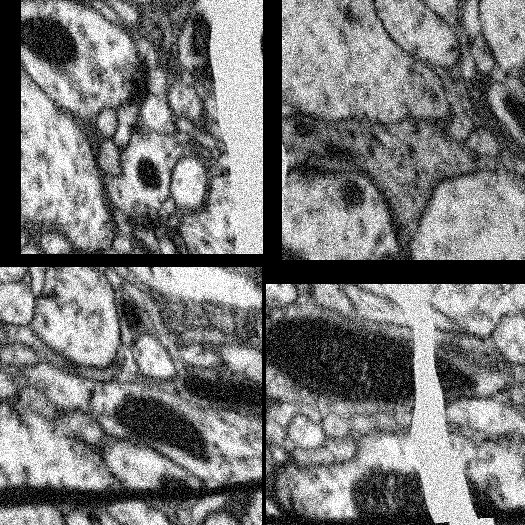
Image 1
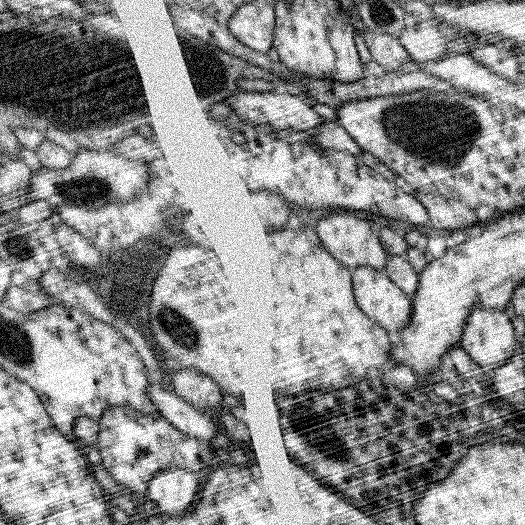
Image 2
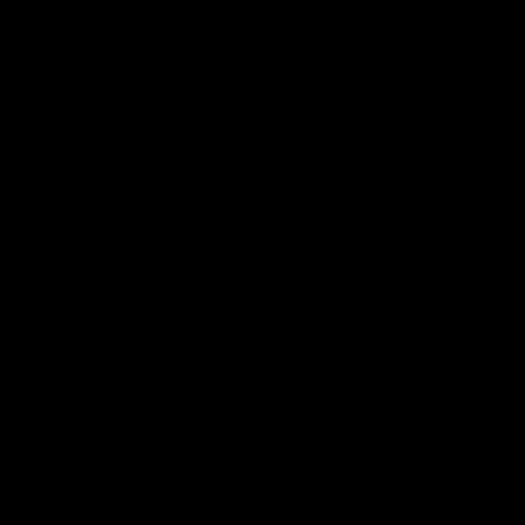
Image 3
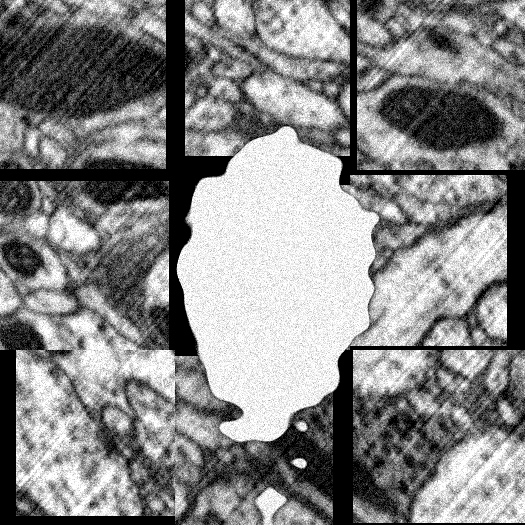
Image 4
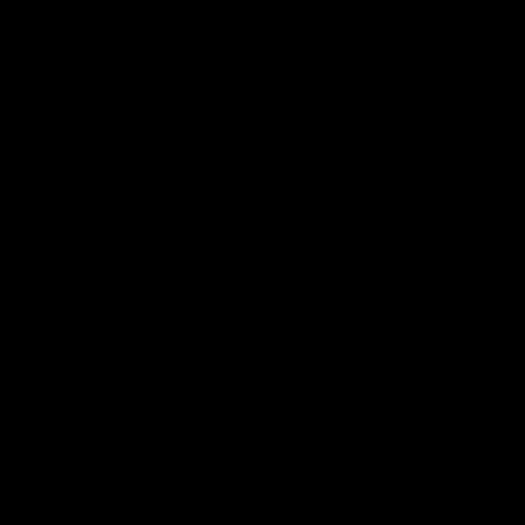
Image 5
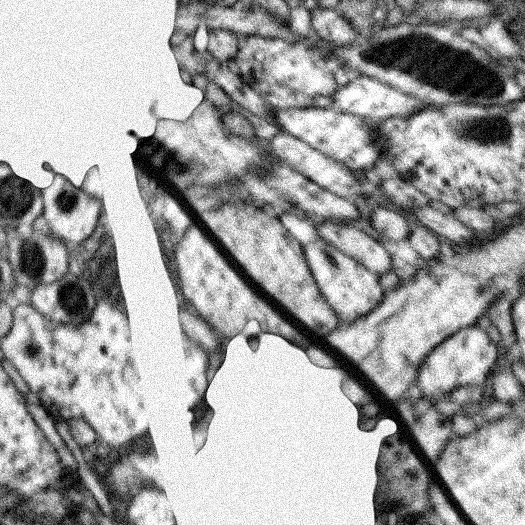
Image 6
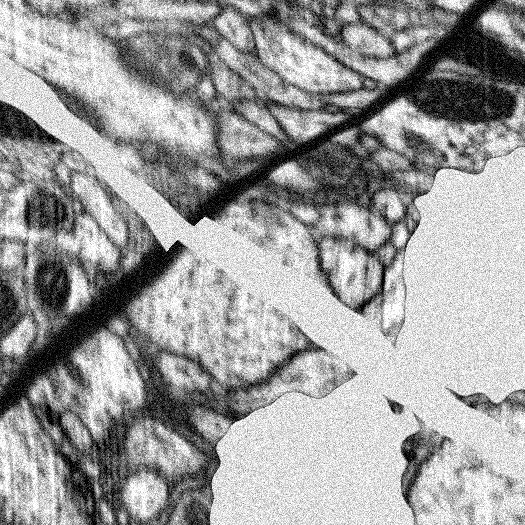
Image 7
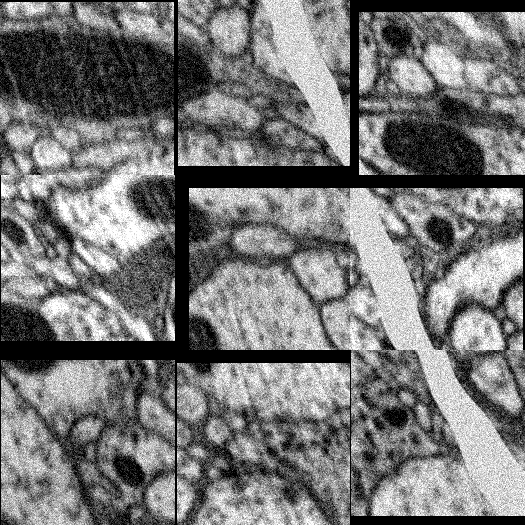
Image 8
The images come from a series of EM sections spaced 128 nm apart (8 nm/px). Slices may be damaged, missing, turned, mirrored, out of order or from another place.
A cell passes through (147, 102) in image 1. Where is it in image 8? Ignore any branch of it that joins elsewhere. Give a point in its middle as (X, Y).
(153, 414)

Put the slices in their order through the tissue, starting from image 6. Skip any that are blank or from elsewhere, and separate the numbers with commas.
6, 7, 4, 2, 8, 1

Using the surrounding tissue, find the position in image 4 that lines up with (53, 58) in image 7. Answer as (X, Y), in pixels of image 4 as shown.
(25, 42)

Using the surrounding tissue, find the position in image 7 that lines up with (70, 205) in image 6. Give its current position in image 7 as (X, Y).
(92, 236)

